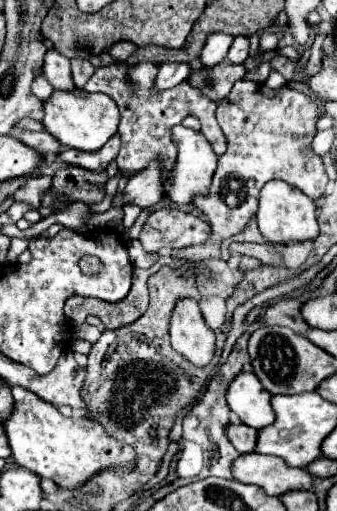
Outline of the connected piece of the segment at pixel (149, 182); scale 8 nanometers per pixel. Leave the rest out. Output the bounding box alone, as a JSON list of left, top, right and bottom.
[122,163,162,209]

